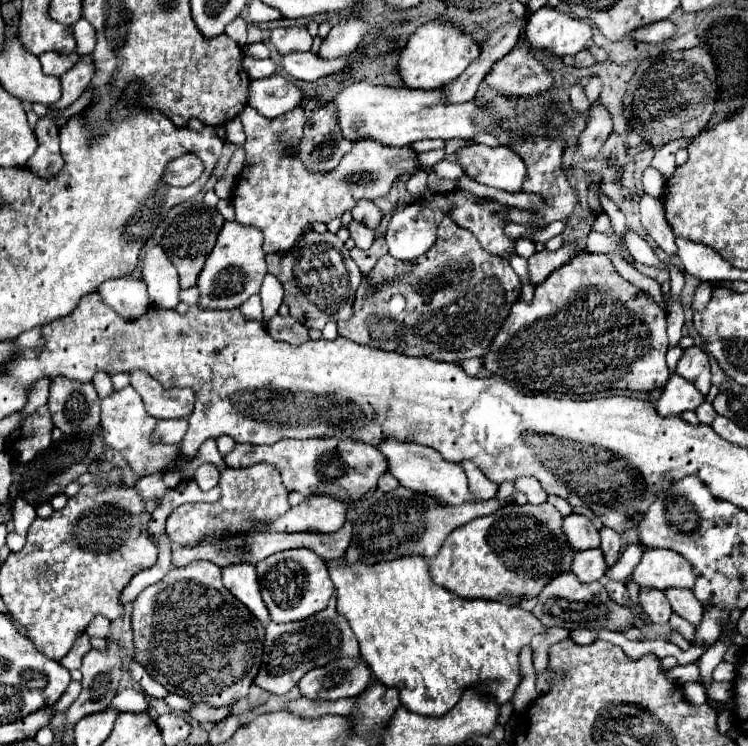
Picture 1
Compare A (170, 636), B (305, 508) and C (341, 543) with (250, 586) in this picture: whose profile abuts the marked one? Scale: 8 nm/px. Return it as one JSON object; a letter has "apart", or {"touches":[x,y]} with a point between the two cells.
{"A":{"touches":[239,599]},"B":"apart","C":{"touches":[238,563]}}

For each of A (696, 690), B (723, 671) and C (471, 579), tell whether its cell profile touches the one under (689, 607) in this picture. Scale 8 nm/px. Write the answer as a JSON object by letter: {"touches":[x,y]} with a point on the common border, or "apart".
{"A":"apart","B":"apart","C":"apart"}

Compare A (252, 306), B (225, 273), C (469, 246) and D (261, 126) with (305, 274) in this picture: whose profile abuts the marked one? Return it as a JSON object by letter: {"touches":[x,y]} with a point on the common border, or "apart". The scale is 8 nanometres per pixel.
{"A":"apart","B":{"touches":[265,263]},"C":{"touches":[353,304]},"D":{"touches":[292,247]}}

